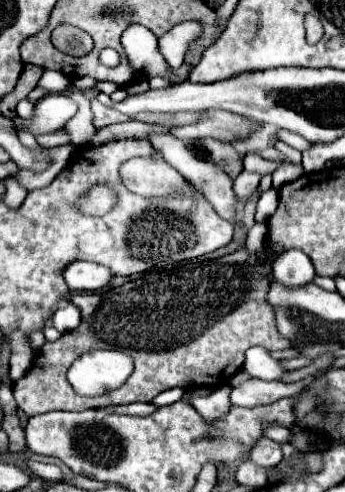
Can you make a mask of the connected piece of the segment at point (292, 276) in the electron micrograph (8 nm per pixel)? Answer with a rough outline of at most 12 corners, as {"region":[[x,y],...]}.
{"region":[[287,250],[273,276],[285,288],[311,284],[317,274],[307,254]]}

